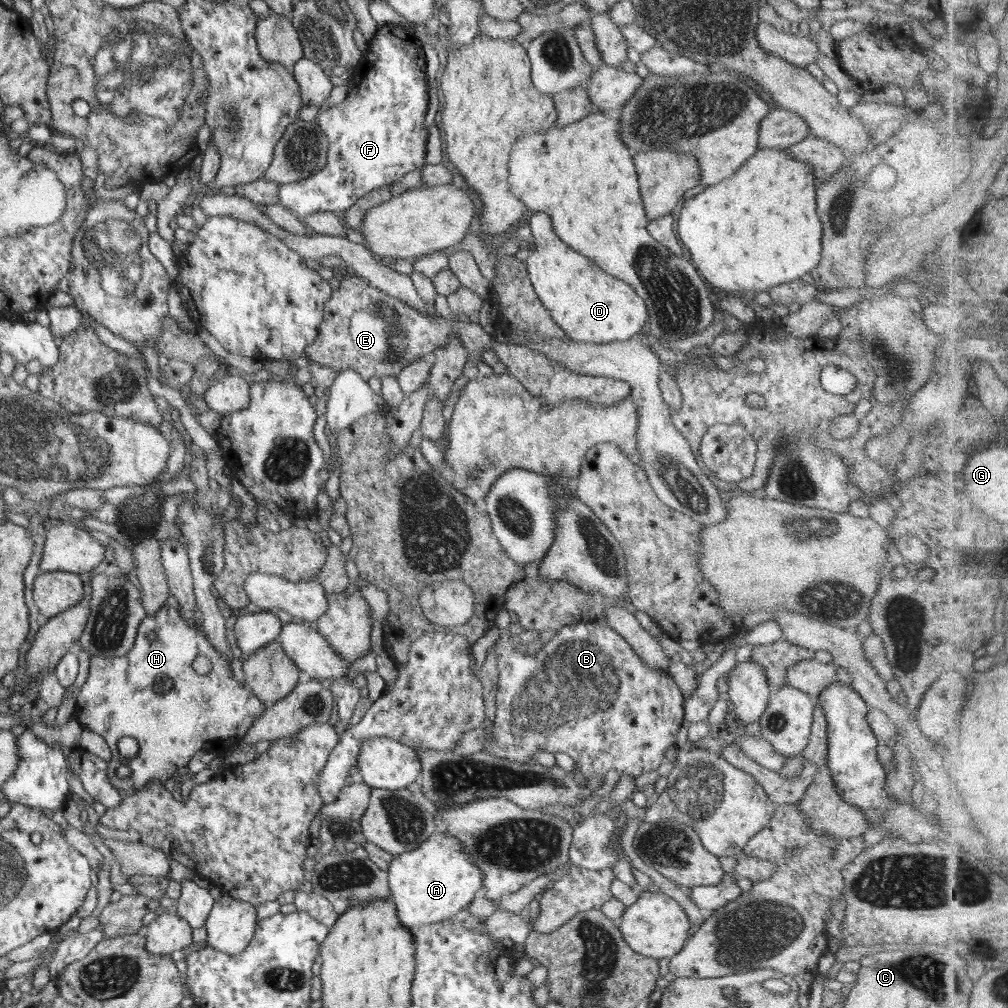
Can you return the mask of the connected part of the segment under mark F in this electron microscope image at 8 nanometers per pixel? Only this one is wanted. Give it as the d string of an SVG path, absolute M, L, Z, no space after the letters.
M388 24L378 26L377 32L371 40L368 41L368 51L363 55L363 59L357 64L355 72L350 83L348 96L341 104L334 107L329 107L326 112L322 112L318 117L318 124L322 128L322 132L326 135L328 143L327 163L317 172L307 176L306 178L299 179L299 181L286 183L279 186L278 200L280 205L287 208L294 216L299 217L308 216L318 211L326 212L344 212L350 207L354 206L356 202L364 197L368 193L374 193L376 189L382 186L390 186L392 183L396 183L402 176L412 172L412 170L422 169L427 164L426 151L427 142L430 136L430 130L425 126L425 118L428 110L429 103L429 81L426 76L426 60L424 56L424 50L422 48L419 38L414 35L414 31L406 30L400 24Z

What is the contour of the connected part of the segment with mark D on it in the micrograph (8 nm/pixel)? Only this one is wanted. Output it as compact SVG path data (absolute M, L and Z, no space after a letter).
M531 213L527 218L534 236L534 251L526 261L529 279L532 281L541 303L547 308L554 322L564 330L568 339L580 343L605 344L628 341L644 331L649 315L645 302L631 284L602 271L592 259L581 255L556 234L550 216L546 213Z

